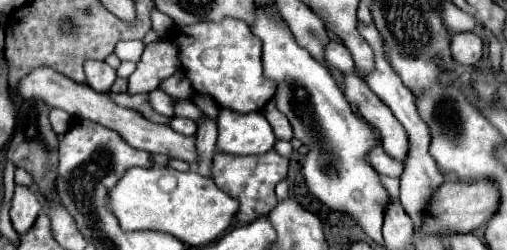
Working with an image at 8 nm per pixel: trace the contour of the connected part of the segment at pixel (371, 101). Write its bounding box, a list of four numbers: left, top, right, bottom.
[345,75,409,163]

